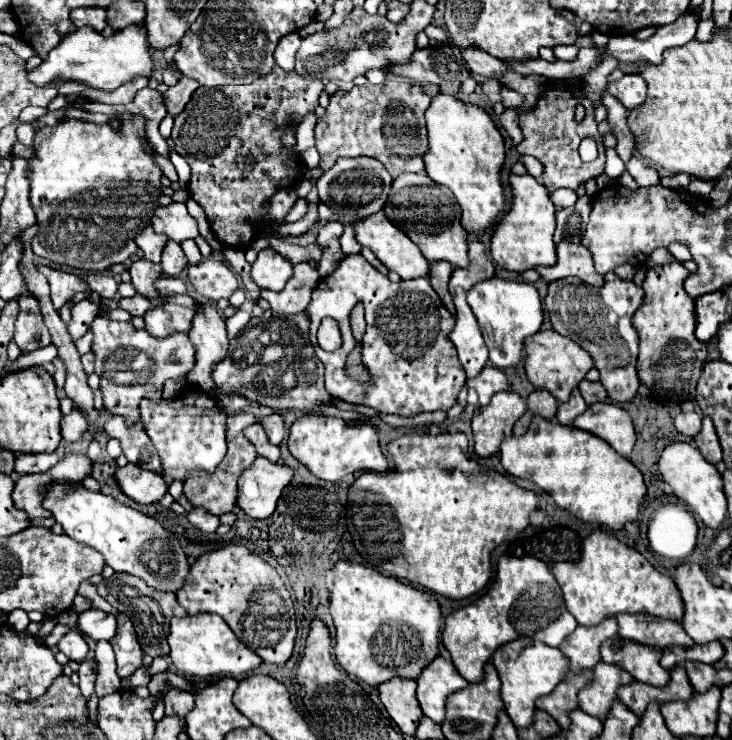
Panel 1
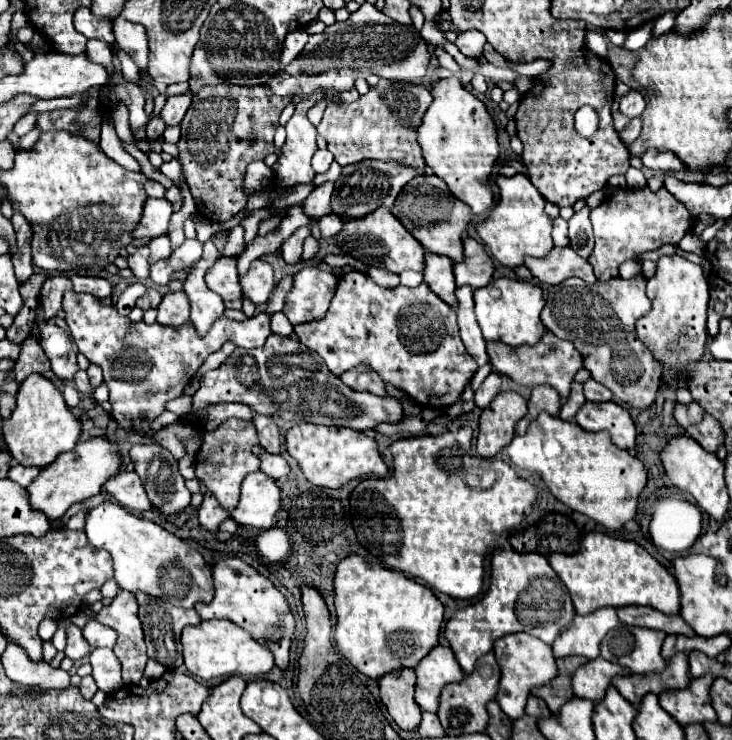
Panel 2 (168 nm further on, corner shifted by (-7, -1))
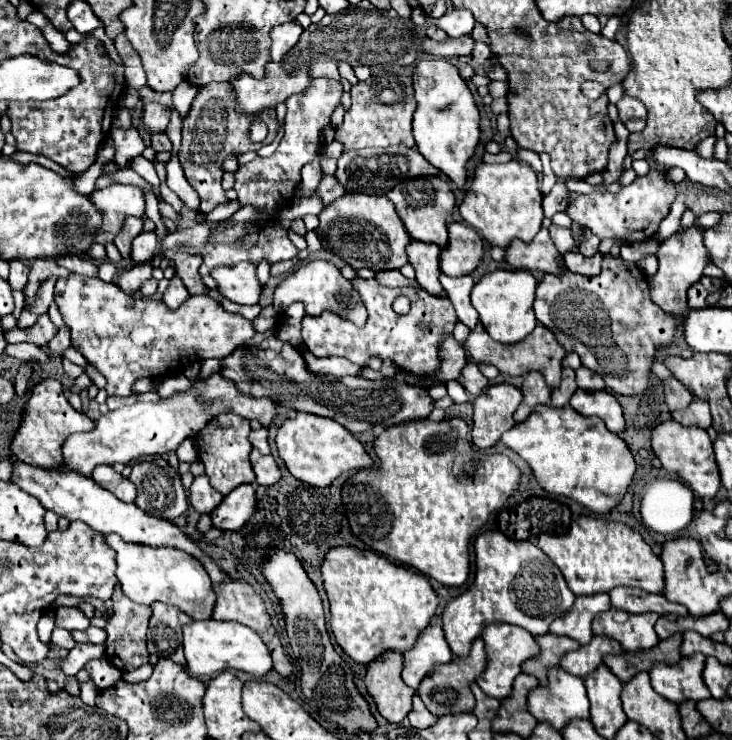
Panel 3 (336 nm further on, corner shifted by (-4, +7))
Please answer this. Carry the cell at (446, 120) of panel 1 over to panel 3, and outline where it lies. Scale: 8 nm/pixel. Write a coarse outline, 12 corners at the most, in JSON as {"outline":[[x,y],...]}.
{"outline":[[446,59],[412,73],[418,151],[458,187],[480,113]]}

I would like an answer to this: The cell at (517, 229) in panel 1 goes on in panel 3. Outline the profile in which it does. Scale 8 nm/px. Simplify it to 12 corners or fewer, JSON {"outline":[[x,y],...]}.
{"outline":[[478,163],[458,211],[490,245],[532,241],[538,177]]}

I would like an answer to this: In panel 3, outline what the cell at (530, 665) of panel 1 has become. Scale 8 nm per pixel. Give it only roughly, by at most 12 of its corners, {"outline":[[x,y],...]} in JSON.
{"outline":[[510,623],[482,631],[486,667],[476,677],[494,699],[512,693],[520,665],[540,649]]}

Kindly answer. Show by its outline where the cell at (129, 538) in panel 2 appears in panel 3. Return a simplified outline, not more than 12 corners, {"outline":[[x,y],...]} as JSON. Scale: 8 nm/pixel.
{"outline":[[124,543],[116,577],[126,597],[162,601],[196,621],[216,593],[192,555]]}

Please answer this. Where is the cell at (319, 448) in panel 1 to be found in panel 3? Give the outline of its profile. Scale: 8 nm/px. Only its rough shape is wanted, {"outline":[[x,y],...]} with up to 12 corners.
{"outline":[[286,419],[276,447],[290,475],[328,487],[374,465],[334,419]]}

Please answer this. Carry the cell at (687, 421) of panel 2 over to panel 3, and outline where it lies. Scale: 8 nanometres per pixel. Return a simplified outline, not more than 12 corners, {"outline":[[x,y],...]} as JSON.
{"outline":[[674,377],[664,381],[670,411],[684,409],[694,395]]}

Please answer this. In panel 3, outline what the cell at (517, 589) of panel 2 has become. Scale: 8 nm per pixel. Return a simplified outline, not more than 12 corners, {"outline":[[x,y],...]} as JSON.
{"outline":[[476,537],[442,613],[456,657],[490,623],[536,637],[576,597],[534,541]]}

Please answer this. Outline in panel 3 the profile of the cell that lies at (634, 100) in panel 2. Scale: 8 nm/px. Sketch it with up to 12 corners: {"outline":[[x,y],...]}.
{"outline":[[624,95],[616,103],[620,119],[646,119],[646,107]]}

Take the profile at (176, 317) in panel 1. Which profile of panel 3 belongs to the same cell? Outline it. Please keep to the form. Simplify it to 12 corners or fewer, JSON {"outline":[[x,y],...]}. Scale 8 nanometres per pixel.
{"outline":[[172,277],[162,301],[168,307],[180,307],[188,289],[178,277]]}

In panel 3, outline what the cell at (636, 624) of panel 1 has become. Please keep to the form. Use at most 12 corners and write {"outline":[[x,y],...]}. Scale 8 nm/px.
{"outline":[[638,587],[608,591],[612,607],[686,617],[688,609]]}

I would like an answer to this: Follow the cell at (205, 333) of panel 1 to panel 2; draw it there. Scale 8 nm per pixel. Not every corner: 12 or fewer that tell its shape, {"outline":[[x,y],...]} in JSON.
{"outline":[[207,241],[183,287],[191,323],[201,337],[225,313],[223,299],[205,285],[207,267],[219,257]]}

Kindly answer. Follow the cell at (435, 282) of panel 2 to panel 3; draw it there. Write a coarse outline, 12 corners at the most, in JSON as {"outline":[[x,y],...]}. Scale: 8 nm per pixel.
{"outline":[[410,241],[408,263],[416,281],[440,295],[440,247]]}

